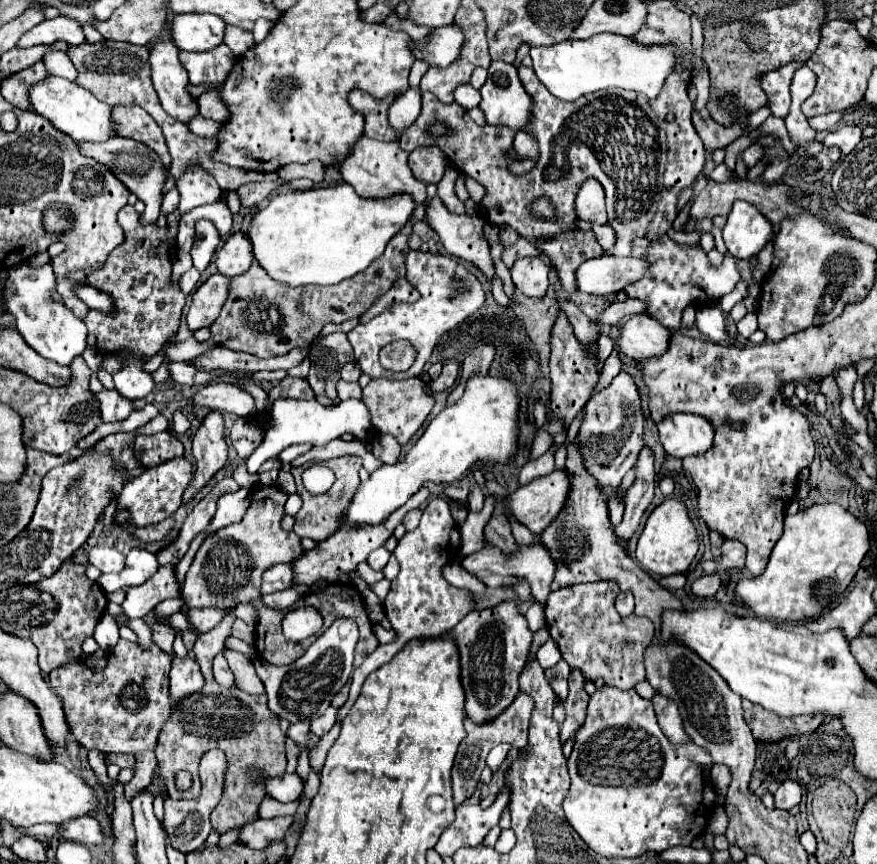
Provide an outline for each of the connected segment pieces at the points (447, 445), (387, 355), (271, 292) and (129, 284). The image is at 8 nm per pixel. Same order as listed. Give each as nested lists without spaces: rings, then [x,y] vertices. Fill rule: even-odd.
[[[471,375],[465,383],[463,397],[429,421],[425,433],[395,465],[381,465],[363,481],[343,513],[349,525],[379,525],[387,515],[397,511],[425,483],[453,483],[481,461],[509,461],[517,451],[517,387],[507,379],[487,379]]]
[[[399,340],[394,342],[398,343],[390,343],[380,351],[380,363],[393,372],[406,371],[415,360],[416,351],[408,345],[408,341]]]
[[[411,229],[399,231],[391,243],[387,243],[387,251],[383,259],[375,259],[367,271],[345,279],[337,285],[321,287],[321,285],[305,285],[305,287],[285,287],[273,281],[263,267],[257,263],[251,269],[235,279],[231,279],[229,297],[221,309],[221,315],[211,325],[211,341],[217,347],[227,347],[231,351],[243,351],[257,355],[259,359],[269,359],[277,355],[285,355],[295,347],[307,349],[313,339],[321,333],[327,323],[343,323],[353,317],[361,317],[371,303],[391,289],[393,281],[405,275],[405,257],[409,253],[407,237]],[[273,307],[277,307],[277,317],[273,317]]]
[[[125,205],[119,211],[119,225],[125,231],[125,241],[107,257],[103,269],[87,275],[85,283],[105,291],[115,299],[115,315],[103,315],[91,309],[85,315],[89,329],[89,347],[101,353],[131,351],[137,355],[155,355],[179,329],[186,296],[179,285],[172,285],[172,249],[167,243],[167,227],[141,227],[139,213]]]

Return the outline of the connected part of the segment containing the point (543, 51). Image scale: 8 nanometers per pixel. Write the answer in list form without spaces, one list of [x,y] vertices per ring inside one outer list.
[[[601,33],[585,41],[563,41],[549,47],[531,47],[533,71],[537,79],[549,89],[551,95],[563,101],[575,101],[587,93],[619,87],[647,95],[655,99],[665,83],[665,77],[673,71],[675,49],[667,47],[643,47],[629,37]]]

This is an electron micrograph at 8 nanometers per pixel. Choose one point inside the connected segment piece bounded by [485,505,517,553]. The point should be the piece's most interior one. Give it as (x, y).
(498, 531)

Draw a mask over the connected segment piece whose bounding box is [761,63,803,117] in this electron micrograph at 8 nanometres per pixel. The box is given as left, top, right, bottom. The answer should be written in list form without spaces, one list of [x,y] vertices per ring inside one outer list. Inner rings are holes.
[[[789,63],[783,65],[775,71],[769,71],[761,75],[761,89],[767,95],[767,105],[771,109],[773,117],[785,117],[789,111],[789,85],[793,79],[793,73],[801,67],[803,63]]]

